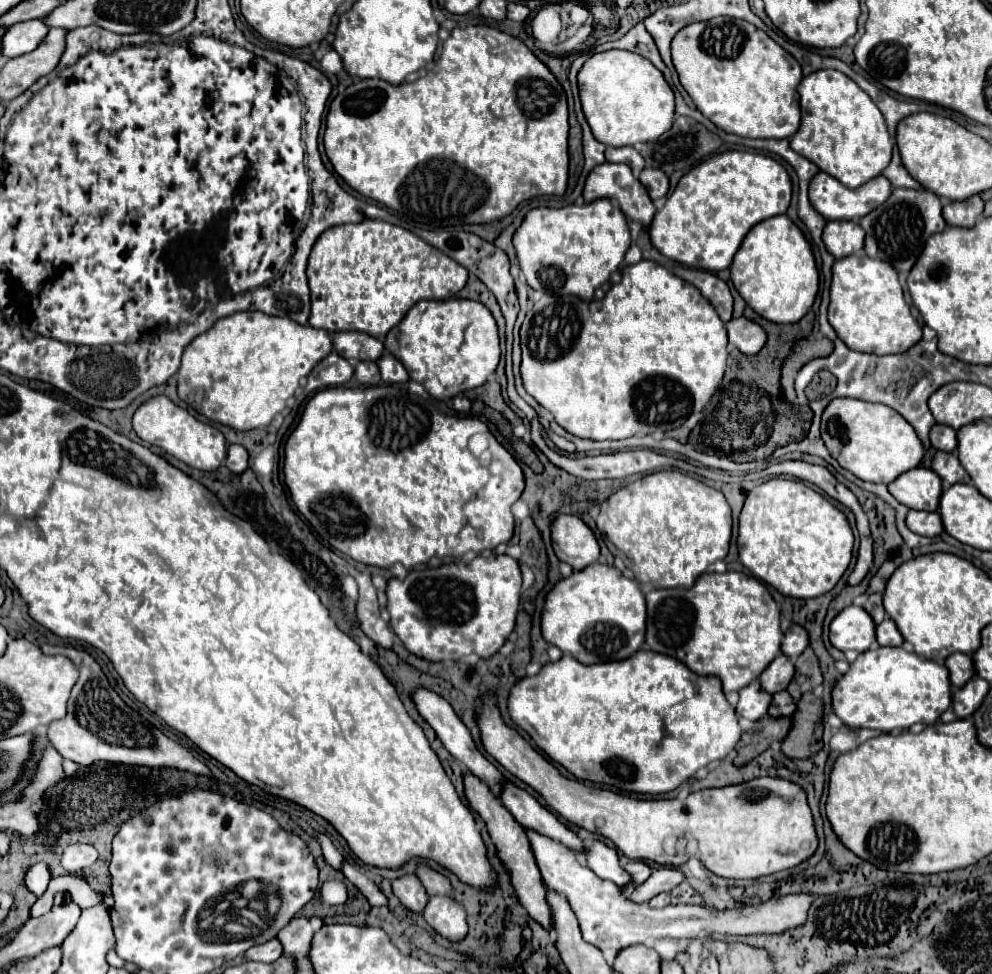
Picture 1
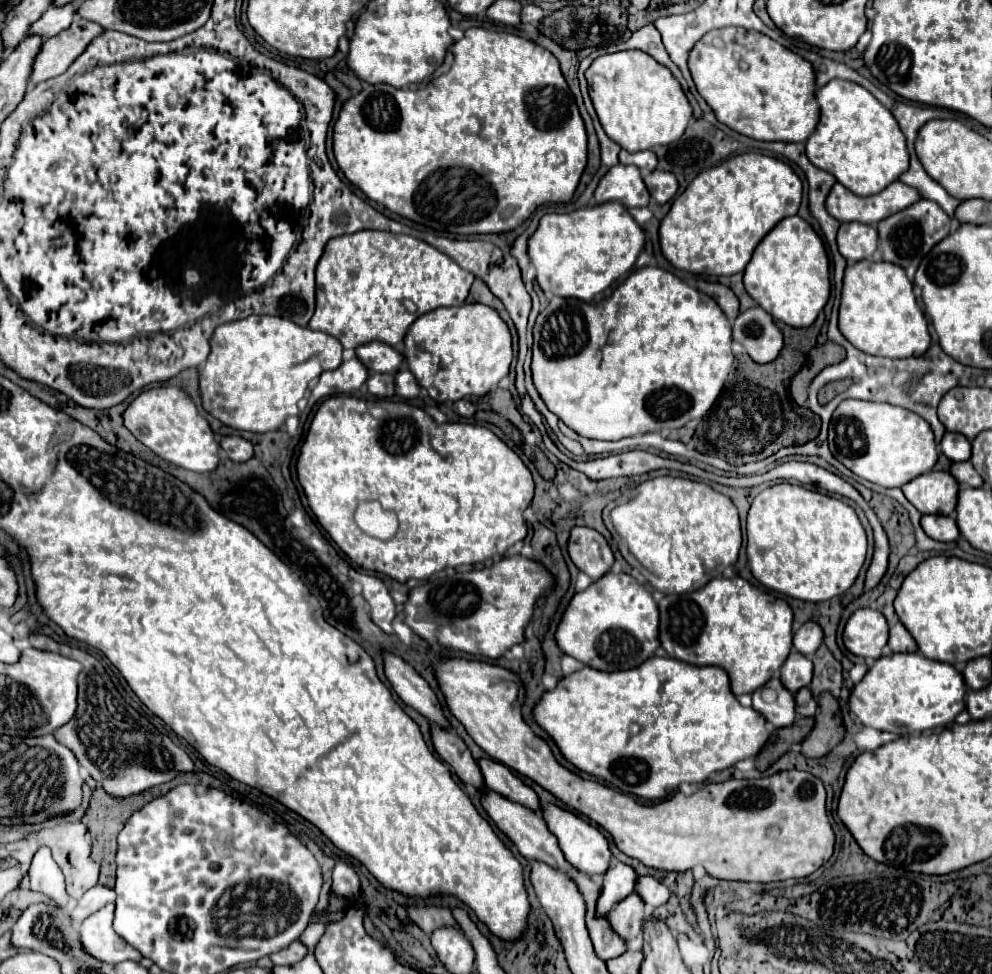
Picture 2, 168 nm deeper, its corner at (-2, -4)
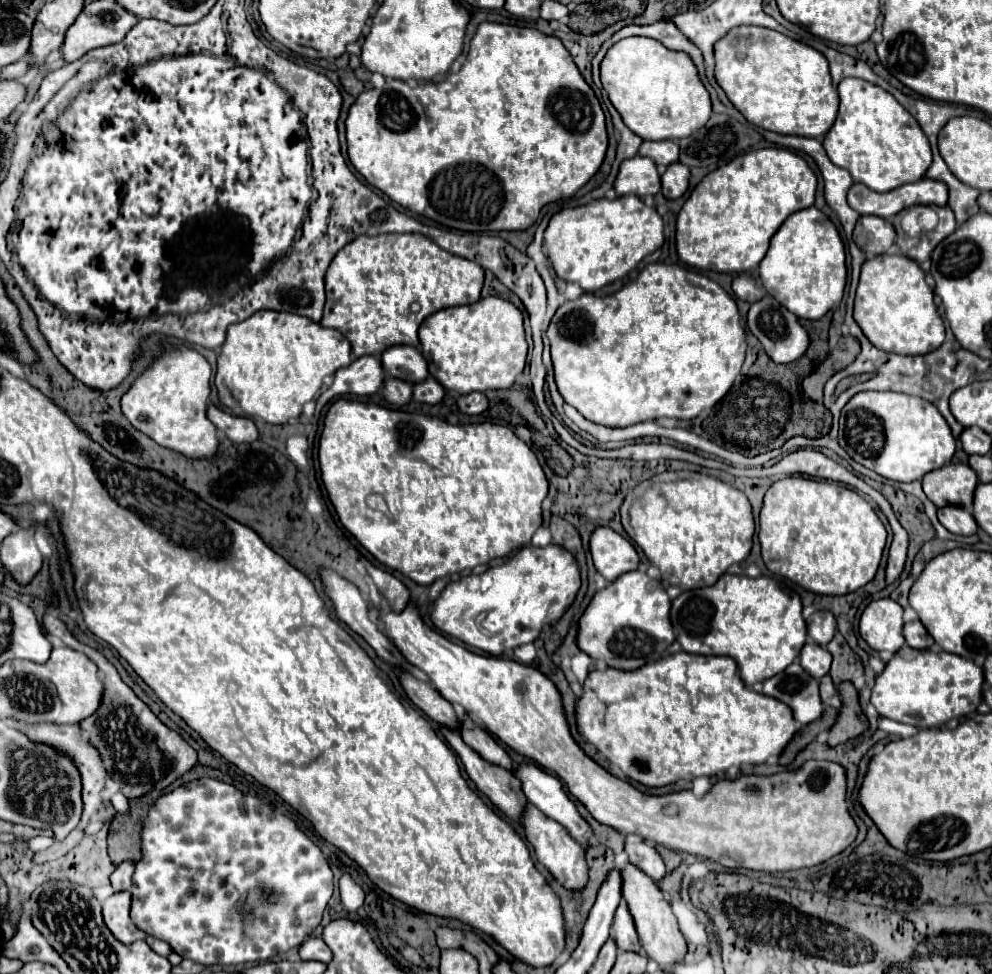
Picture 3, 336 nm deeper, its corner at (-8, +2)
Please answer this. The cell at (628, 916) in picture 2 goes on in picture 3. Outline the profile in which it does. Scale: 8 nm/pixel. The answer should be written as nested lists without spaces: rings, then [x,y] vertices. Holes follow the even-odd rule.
[[[621,901],[621,905],[617,907],[615,913],[615,923],[613,923],[613,939],[619,951],[633,951],[639,953],[641,951],[641,943],[635,931],[635,923],[633,917],[625,905],[625,901]]]

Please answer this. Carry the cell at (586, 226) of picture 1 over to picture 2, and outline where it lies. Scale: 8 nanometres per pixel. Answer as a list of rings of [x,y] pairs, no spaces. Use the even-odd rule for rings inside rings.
[[[601,203],[595,207],[581,207],[565,215],[543,215],[539,227],[529,237],[527,253],[537,271],[535,279],[545,293],[591,301],[617,277],[633,269],[643,243],[643,229],[621,203]]]

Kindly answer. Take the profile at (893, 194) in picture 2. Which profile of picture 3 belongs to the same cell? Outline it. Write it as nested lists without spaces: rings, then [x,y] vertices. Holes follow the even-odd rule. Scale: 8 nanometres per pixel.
[[[921,179],[919,183],[901,185],[889,193],[875,193],[869,187],[855,183],[849,191],[849,205],[861,215],[877,215],[891,219],[899,211],[913,205],[947,205],[949,189],[943,181]]]

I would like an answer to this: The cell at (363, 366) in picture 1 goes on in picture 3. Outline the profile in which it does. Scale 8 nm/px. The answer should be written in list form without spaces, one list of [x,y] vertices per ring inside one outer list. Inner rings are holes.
[[[387,379],[383,387],[383,395],[393,405],[407,405],[413,395],[413,387],[407,381],[401,379]]]

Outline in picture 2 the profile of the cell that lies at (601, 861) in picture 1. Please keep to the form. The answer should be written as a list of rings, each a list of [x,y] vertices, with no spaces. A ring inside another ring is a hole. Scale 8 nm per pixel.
[[[547,805],[543,807],[543,819],[547,821],[547,827],[553,831],[553,835],[559,839],[559,847],[565,853],[567,861],[579,869],[581,873],[587,873],[591,877],[603,877],[607,873],[607,869],[611,867],[611,849],[609,849],[609,841],[607,837],[593,825],[589,825],[585,819],[563,811],[555,805]]]

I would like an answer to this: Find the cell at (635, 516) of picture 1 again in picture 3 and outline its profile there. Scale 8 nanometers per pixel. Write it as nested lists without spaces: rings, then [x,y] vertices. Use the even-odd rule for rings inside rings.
[[[665,471],[657,475],[653,485],[633,501],[629,517],[635,529],[635,543],[643,549],[647,559],[659,567],[661,579],[681,589],[713,585],[733,563],[741,563],[753,547],[755,521],[747,497],[739,489],[697,471]]]

